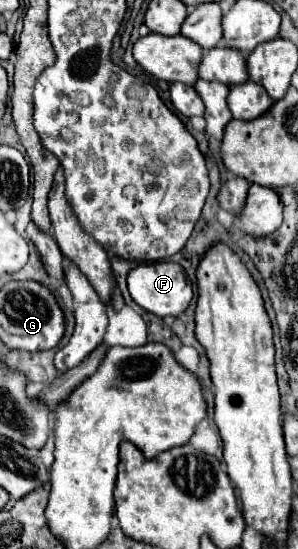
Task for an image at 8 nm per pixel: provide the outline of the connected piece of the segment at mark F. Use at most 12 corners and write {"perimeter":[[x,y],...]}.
{"perimeter":[[175,262],[139,264],[131,298],[155,316],[179,316],[193,298]]}

